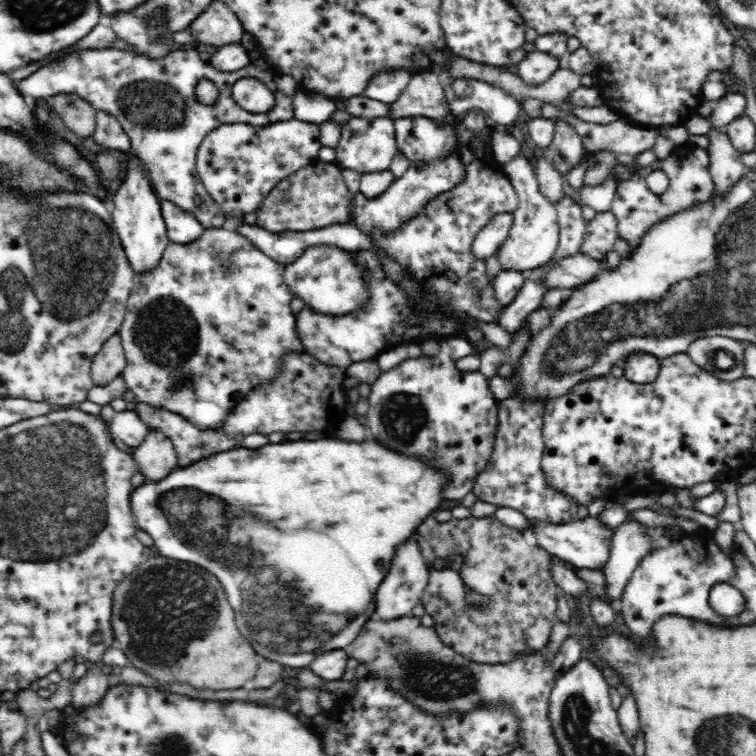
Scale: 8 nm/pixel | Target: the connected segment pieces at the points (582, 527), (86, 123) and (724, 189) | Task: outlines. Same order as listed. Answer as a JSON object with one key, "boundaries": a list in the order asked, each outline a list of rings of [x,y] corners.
{"boundaries":[[[[588,516],[584,520],[558,524],[543,524],[537,520],[530,520],[530,529],[538,539],[538,546],[563,562],[567,562],[574,569],[601,570],[610,558],[610,542],[612,542],[614,527],[607,527],[596,517]]],[[[60,93],[47,97],[46,102],[78,137],[87,139],[94,136],[97,110],[86,99],[76,93]]],[[[712,129],[706,134],[710,145],[705,150],[710,155],[710,175],[715,185],[715,193],[724,196],[748,170],[743,164],[741,153],[732,145],[727,134]]]]}

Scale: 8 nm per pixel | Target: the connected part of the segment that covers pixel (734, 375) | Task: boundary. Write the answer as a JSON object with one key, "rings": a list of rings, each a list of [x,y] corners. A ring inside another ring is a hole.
{"rings":[[[714,336],[696,340],[688,350],[694,364],[710,371],[720,380],[732,382],[745,376],[744,351],[746,342],[727,336]]]}

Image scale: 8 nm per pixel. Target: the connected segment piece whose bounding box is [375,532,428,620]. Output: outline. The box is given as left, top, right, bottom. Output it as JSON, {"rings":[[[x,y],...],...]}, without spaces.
{"rings":[[[414,532],[414,536],[404,546],[398,548],[390,574],[384,578],[384,582],[380,584],[380,590],[376,592],[376,614],[382,620],[394,620],[394,618],[404,617],[406,614],[413,615],[412,610],[421,602],[424,588],[428,584],[428,568],[426,568],[426,561],[422,560],[423,556],[418,550],[416,538],[418,538],[418,534]]]}

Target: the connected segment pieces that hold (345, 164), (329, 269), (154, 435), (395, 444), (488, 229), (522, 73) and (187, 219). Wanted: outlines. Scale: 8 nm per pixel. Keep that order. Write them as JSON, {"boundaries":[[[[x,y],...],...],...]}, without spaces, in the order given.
{"boundaries":[[[[352,117],[343,126],[340,143],[334,150],[335,163],[340,168],[356,170],[360,174],[389,170],[392,160],[398,154],[394,122],[390,117]]],[[[316,245],[307,247],[302,256],[286,265],[285,283],[293,296],[297,296],[308,308],[314,308],[320,314],[344,316],[356,310],[370,297],[366,273],[363,266],[355,262],[354,253],[334,245]]],[[[149,430],[144,442],[135,448],[132,457],[137,470],[150,482],[166,478],[176,468],[176,451],[173,441],[159,430]]],[[[464,335],[450,336],[440,339],[440,350],[431,357],[418,357],[402,361],[386,372],[382,372],[371,384],[371,392],[367,397],[369,408],[365,413],[370,432],[388,448],[402,452],[406,456],[422,456],[424,460],[434,460],[438,466],[446,468],[452,474],[452,484],[444,490],[446,498],[460,500],[472,491],[474,481],[490,460],[497,435],[498,401],[488,386],[489,378],[479,370],[466,372],[458,370],[456,360],[468,354],[482,355],[488,348],[492,348],[490,341],[479,347],[472,347],[472,343]]],[[[512,212],[496,213],[494,218],[475,236],[471,246],[474,257],[485,262],[487,258],[497,254],[512,225]]],[[[531,51],[517,64],[517,74],[530,86],[536,86],[546,82],[551,74],[563,66],[560,59],[542,52]]],[[[169,201],[161,202],[161,211],[169,242],[186,244],[194,242],[204,234],[206,228],[194,218],[194,215],[182,210],[174,203]]]]}

